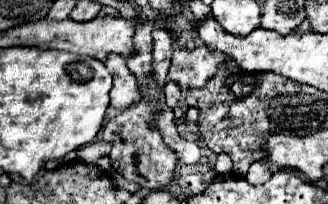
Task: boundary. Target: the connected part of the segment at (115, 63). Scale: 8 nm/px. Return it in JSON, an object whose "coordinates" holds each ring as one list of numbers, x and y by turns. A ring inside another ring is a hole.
{"coordinates":[[109,54,109,58,105,60,105,66,115,78,113,88,111,88,111,106,117,110,125,110,139,98,137,78,125,66,125,58,121,58,119,54]]}

